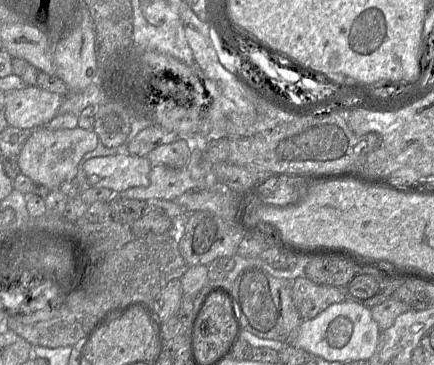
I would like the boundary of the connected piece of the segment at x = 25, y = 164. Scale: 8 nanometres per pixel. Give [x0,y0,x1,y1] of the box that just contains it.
[18,126,99,190]

